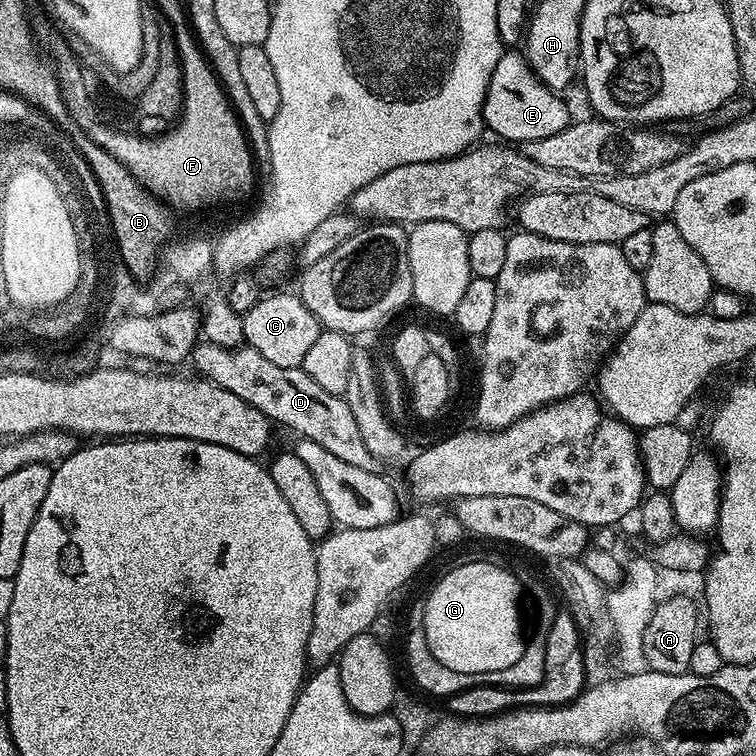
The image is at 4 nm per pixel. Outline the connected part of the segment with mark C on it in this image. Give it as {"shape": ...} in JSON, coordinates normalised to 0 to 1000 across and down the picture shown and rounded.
{"shape":[[[370,386],[366,392],[352,390],[344,394],[329,413],[320,418],[323,425],[323,455],[341,463],[347,474],[362,479],[362,484],[374,487],[398,485],[410,458],[421,448],[426,430],[410,410],[398,399],[396,390]]]}

